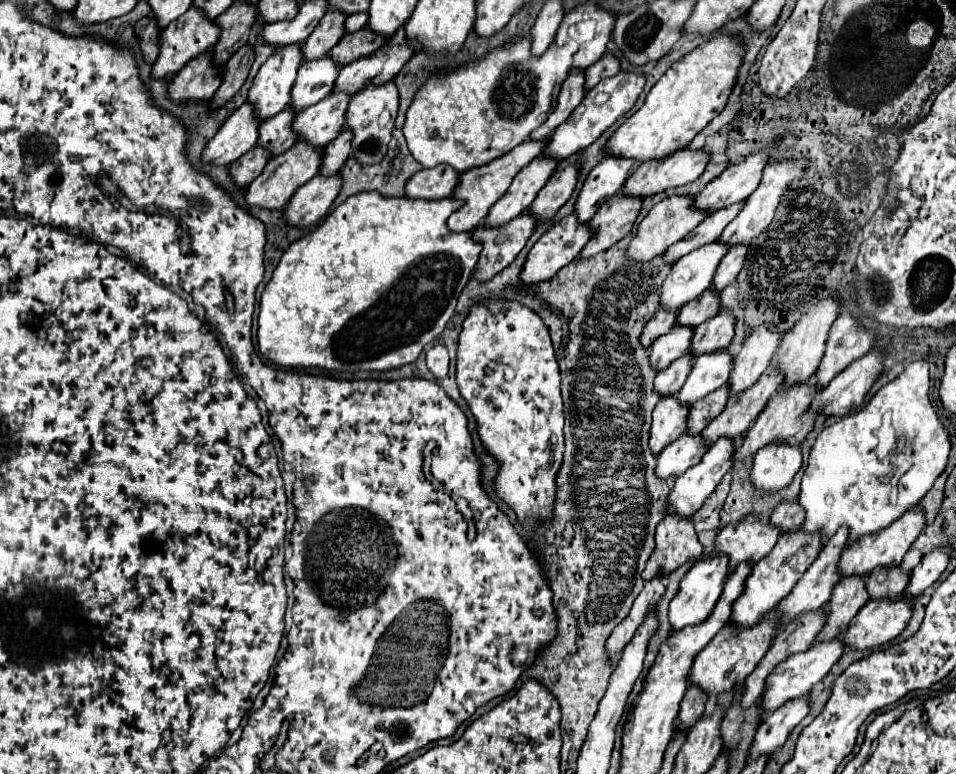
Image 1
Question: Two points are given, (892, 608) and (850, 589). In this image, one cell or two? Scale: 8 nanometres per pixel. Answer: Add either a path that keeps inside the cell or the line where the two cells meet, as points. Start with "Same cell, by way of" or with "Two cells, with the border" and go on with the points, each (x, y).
Two cells, with the border (841, 638), (845, 630), (850, 626), (850, 621), (854, 619), (858, 611), (871, 598)

